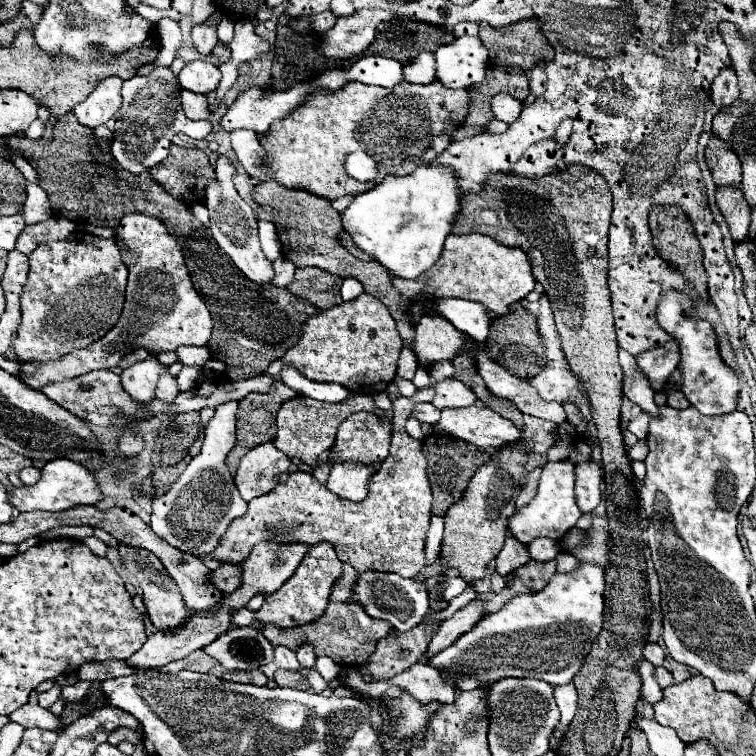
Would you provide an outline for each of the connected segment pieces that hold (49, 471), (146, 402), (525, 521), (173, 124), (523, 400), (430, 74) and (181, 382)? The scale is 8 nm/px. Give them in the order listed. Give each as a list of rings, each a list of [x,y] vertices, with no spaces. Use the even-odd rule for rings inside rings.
[[[66,458],[50,460],[42,468],[42,476],[34,486],[20,486],[20,488],[12,488],[12,492],[10,492],[10,502],[20,512],[34,512],[34,510],[62,512],[62,510],[70,510],[70,508],[82,506],[82,504],[96,506],[100,500],[102,500],[102,492],[94,478],[92,468],[88,468],[80,462],[66,462]]]
[[[148,356],[142,362],[132,364],[120,374],[120,382],[124,390],[130,394],[130,398],[136,404],[142,404],[144,408],[150,408],[150,402],[154,400],[154,390],[156,390],[156,380],[158,371],[163,366],[156,360],[155,356]]]
[[[580,442],[576,444],[572,456],[568,460],[548,462],[542,468],[542,478],[538,486],[538,494],[524,506],[514,512],[514,518],[508,518],[508,532],[524,545],[529,545],[536,537],[552,538],[560,540],[582,516],[580,508],[576,506],[574,498],[574,468],[580,460],[590,460],[590,448],[588,444]]]
[[[158,66],[146,76],[134,76],[130,80],[124,80],[122,84],[122,106],[116,114],[116,124],[124,130],[118,146],[116,160],[122,168],[140,174],[142,170],[150,170],[156,164],[160,164],[168,156],[170,140],[176,134],[186,134],[190,138],[202,140],[212,132],[212,124],[208,122],[192,122],[184,116],[182,104],[180,104],[180,80],[172,72],[172,68]]]
[[[476,348],[474,360],[476,360],[476,368],[480,372],[480,376],[486,382],[486,388],[500,398],[506,398],[510,402],[516,404],[516,408],[522,414],[528,416],[536,416],[542,420],[550,420],[554,424],[562,424],[566,422],[566,412],[562,408],[562,404],[558,402],[544,402],[538,392],[522,378],[510,374],[502,364],[498,364],[496,360],[492,360],[486,352],[486,348]]]
[[[420,52],[402,68],[402,76],[412,84],[432,84],[436,80],[436,58],[430,52]]]
[[[184,366],[178,374],[178,386],[180,390],[192,390],[194,384],[198,384],[198,380],[202,378],[202,368],[200,366]]]

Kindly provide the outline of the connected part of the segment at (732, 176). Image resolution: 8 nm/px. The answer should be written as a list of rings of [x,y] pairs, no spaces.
[[[712,136],[706,146],[706,164],[718,186],[738,186],[740,184],[742,180],[740,158],[718,136]]]

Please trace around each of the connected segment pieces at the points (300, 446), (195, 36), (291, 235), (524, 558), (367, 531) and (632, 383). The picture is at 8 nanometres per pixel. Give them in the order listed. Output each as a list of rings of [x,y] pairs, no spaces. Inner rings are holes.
[[[350,394],[350,398],[342,400],[340,404],[328,404],[328,402],[318,402],[306,396],[296,396],[284,402],[276,414],[278,434],[274,438],[274,446],[282,450],[288,458],[298,458],[306,466],[316,470],[322,454],[334,446],[338,426],[356,412],[374,412],[374,410],[376,406],[372,402],[372,396],[364,396],[364,394]]]
[[[202,23],[196,24],[192,28],[192,40],[194,40],[194,46],[200,54],[210,54],[211,45],[216,45],[218,42],[217,27],[218,24],[208,25]]]
[[[266,180],[260,186],[252,190],[252,198],[256,204],[260,204],[258,220],[268,220],[276,226],[278,236],[282,240],[282,254],[286,260],[294,262],[296,268],[306,268],[306,266],[316,266],[326,272],[332,272],[340,278],[356,278],[362,286],[364,292],[380,300],[396,320],[396,328],[402,336],[402,342],[412,348],[414,342],[414,326],[408,316],[412,310],[412,300],[404,300],[400,292],[392,286],[388,270],[380,262],[362,262],[354,258],[340,242],[338,234],[344,230],[340,222],[340,214],[330,206],[330,200],[312,196],[310,192],[304,190],[290,190],[290,188],[280,188],[274,180]]]
[[[508,536],[504,548],[496,556],[496,572],[500,576],[508,576],[516,568],[524,566],[528,560],[530,560],[528,558],[528,548],[522,546],[522,544],[516,544],[516,540],[512,540],[512,536]]]
[[[434,386],[426,388],[426,390],[416,390],[414,396],[404,398],[398,396],[394,400],[394,408],[392,408],[392,448],[388,458],[380,464],[378,472],[372,476],[372,484],[370,484],[370,494],[366,500],[362,502],[348,502],[344,498],[338,498],[336,494],[332,494],[326,486],[322,486],[314,474],[310,472],[292,472],[288,476],[286,482],[278,484],[272,492],[254,498],[248,502],[248,512],[240,518],[236,518],[226,534],[224,540],[220,542],[220,548],[216,548],[216,552],[212,552],[210,556],[216,558],[218,562],[232,562],[232,564],[240,564],[246,560],[246,556],[252,552],[252,548],[258,542],[280,542],[280,544],[296,544],[296,542],[304,542],[308,546],[320,544],[320,542],[332,542],[332,546],[338,552],[338,558],[342,562],[348,562],[358,574],[368,572],[368,570],[376,570],[376,572],[392,572],[398,574],[402,578],[412,578],[416,576],[422,566],[424,566],[424,538],[428,532],[428,524],[430,524],[430,504],[432,504],[432,492],[430,492],[430,482],[426,476],[426,458],[422,454],[422,442],[414,440],[406,434],[404,424],[410,418],[412,410],[416,404],[420,402],[430,402],[434,396]]]
[[[620,350],[620,366],[624,372],[624,386],[622,386],[624,396],[636,406],[640,406],[644,412],[658,416],[658,406],[654,404],[654,390],[646,380],[646,376],[636,370],[634,356],[628,354],[626,350]]]

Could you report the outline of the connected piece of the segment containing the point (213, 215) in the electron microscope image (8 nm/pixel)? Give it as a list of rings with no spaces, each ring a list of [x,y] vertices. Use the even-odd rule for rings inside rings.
[[[220,156],[220,164],[216,164],[216,182],[212,182],[206,192],[206,208],[210,210],[210,230],[214,234],[216,244],[232,258],[236,268],[240,268],[246,278],[256,284],[270,284],[274,278],[274,270],[272,262],[266,260],[266,256],[262,254],[258,242],[258,222],[252,214],[252,208],[234,190],[232,176],[234,164],[228,158]]]

